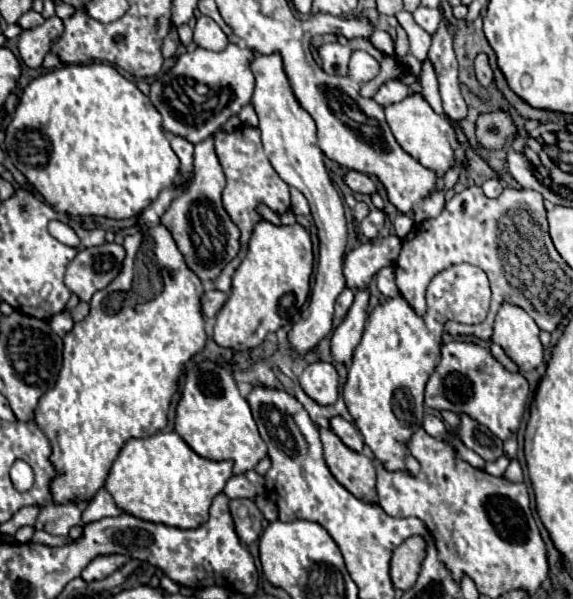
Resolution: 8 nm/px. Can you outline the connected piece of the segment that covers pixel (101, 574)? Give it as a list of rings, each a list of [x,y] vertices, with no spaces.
[[[124,554],[96,556],[96,558],[82,570],[82,578],[84,578],[86,582],[98,580],[98,578],[106,578],[106,576],[110,576],[116,568],[120,568],[124,562],[128,562],[128,556],[124,556]]]

